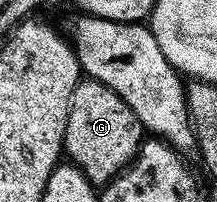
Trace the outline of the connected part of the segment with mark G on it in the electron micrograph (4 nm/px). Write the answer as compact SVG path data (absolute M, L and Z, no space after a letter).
M92 79L78 81L69 108L63 153L72 164L80 167L83 175L87 175L87 179L92 181L94 186L104 186L114 177L119 176L141 150L142 140L143 130L135 111L131 111L131 107L127 107L127 103L123 103L123 99L119 95L115 95L115 91L111 91L111 87L107 87L102 81Z

